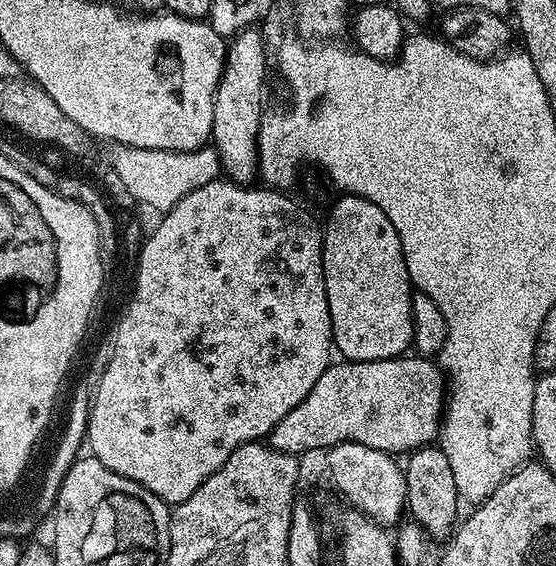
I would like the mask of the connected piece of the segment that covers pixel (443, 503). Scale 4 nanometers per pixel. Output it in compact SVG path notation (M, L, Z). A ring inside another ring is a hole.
M436 444L422 446L419 450L411 451L406 461L402 469L408 493L407 509L411 517L424 529L429 539L451 539L458 526L456 513L462 507L462 499L454 484L454 471L450 469L450 460L446 460L446 452L442 452Z

